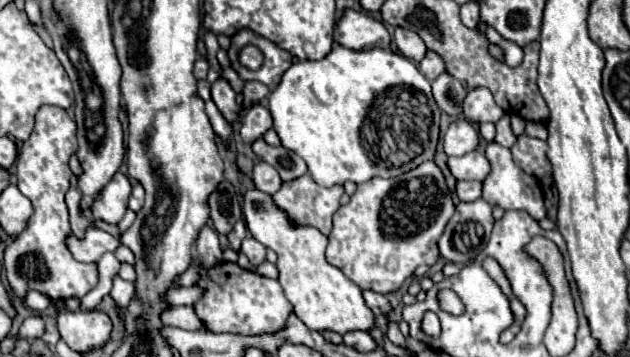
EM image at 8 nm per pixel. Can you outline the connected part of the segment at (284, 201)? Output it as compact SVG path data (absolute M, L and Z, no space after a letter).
M304 175L296 181L282 183L274 193L274 201L296 223L312 225L324 235L330 235L332 215L338 211L342 195L344 187L322 187L310 175Z

